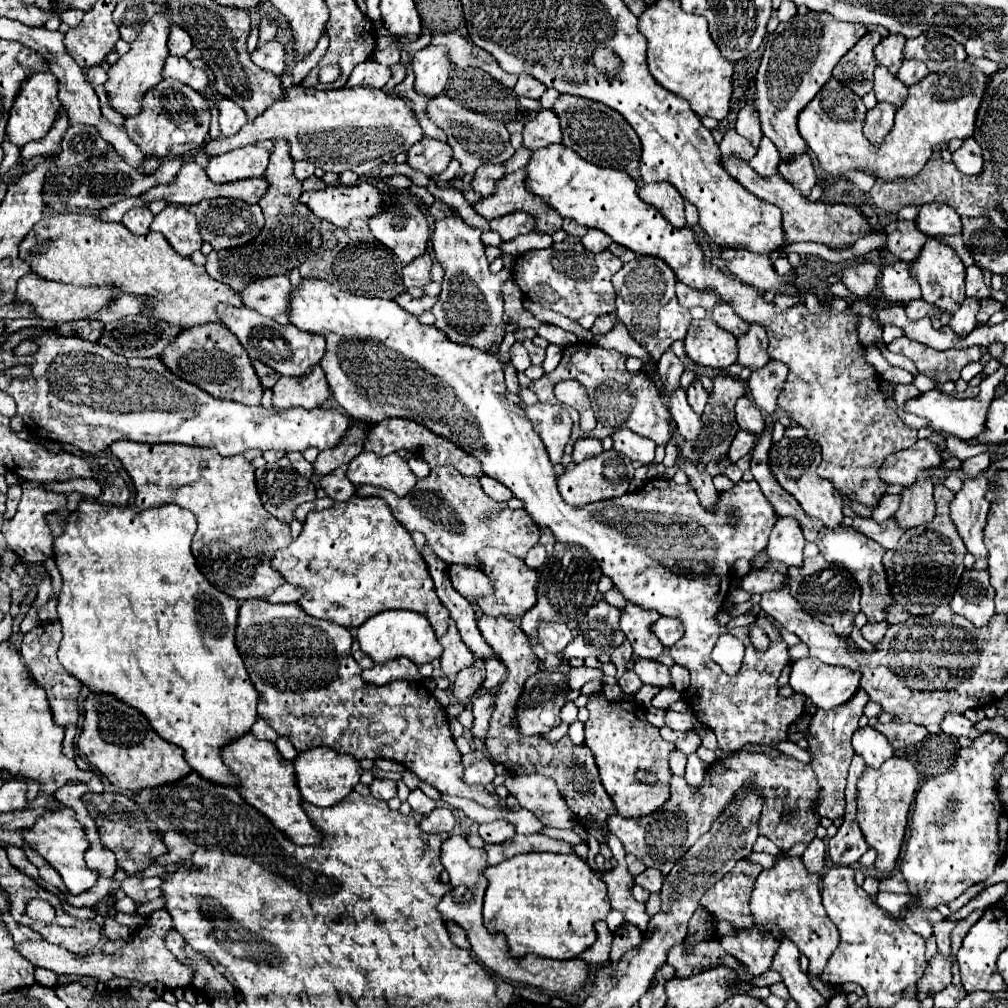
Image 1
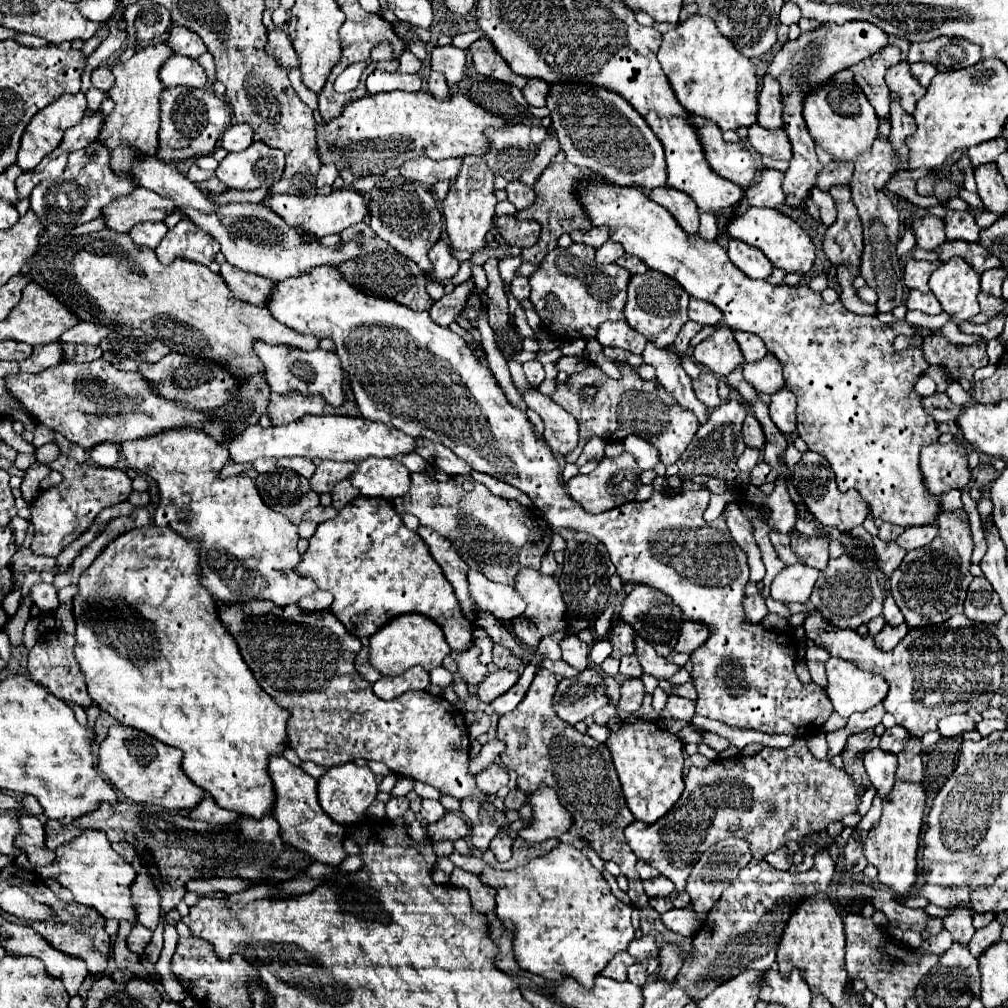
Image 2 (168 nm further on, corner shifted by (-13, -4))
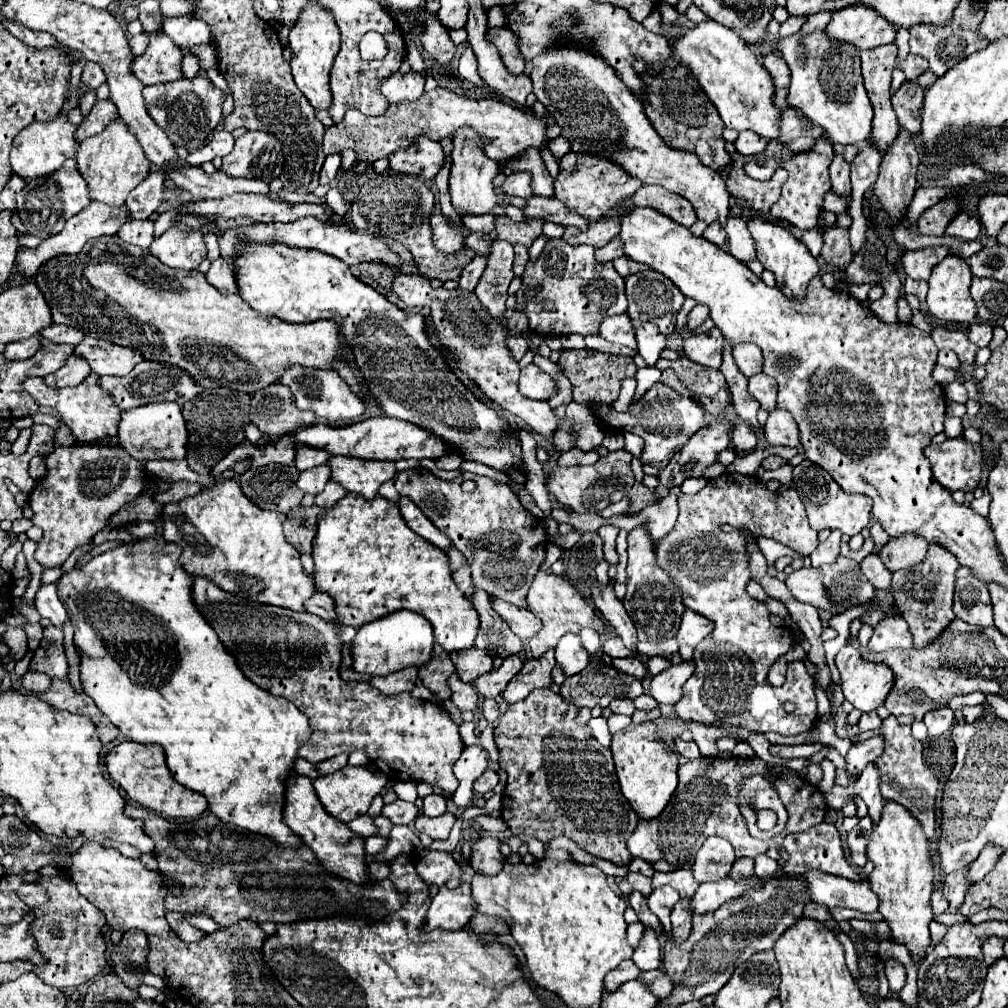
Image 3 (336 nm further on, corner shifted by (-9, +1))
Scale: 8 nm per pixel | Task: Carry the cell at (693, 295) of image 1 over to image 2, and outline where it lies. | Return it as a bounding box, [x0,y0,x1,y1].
[689,298,721,326]

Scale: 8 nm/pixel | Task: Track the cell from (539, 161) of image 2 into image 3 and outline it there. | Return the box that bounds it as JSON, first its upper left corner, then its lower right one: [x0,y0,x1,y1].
[501,173,533,197]

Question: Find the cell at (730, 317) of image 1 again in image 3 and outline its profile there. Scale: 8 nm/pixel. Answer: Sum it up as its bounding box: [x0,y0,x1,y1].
[733,343,763,377]

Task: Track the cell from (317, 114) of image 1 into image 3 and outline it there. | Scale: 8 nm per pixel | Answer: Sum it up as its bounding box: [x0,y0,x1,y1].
[323,87,547,163]

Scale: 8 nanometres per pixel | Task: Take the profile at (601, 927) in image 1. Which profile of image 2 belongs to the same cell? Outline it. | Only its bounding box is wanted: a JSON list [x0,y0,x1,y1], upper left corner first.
[601,952,635,982]

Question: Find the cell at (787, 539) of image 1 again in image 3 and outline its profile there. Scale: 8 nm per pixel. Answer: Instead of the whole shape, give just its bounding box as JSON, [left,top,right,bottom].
[809,531,843,567]

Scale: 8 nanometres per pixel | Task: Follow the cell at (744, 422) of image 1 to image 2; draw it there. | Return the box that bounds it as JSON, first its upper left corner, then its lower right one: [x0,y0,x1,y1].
[741,414,765,448]

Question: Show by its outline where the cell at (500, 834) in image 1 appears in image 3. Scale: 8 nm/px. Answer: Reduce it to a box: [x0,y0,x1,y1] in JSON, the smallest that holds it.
[471,835,505,875]

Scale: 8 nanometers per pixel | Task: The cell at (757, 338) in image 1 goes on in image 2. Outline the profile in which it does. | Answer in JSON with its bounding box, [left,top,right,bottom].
[743,354,783,394]

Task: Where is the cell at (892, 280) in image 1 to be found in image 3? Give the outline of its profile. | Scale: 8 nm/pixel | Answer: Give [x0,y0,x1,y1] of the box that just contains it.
[903,247,949,279]

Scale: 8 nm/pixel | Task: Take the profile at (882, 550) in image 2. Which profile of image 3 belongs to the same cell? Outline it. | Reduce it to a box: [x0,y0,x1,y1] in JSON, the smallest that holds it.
[861,553,891,589]

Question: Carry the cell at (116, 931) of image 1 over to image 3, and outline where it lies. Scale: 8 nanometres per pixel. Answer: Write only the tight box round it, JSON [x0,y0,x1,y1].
[111,929,149,989]

